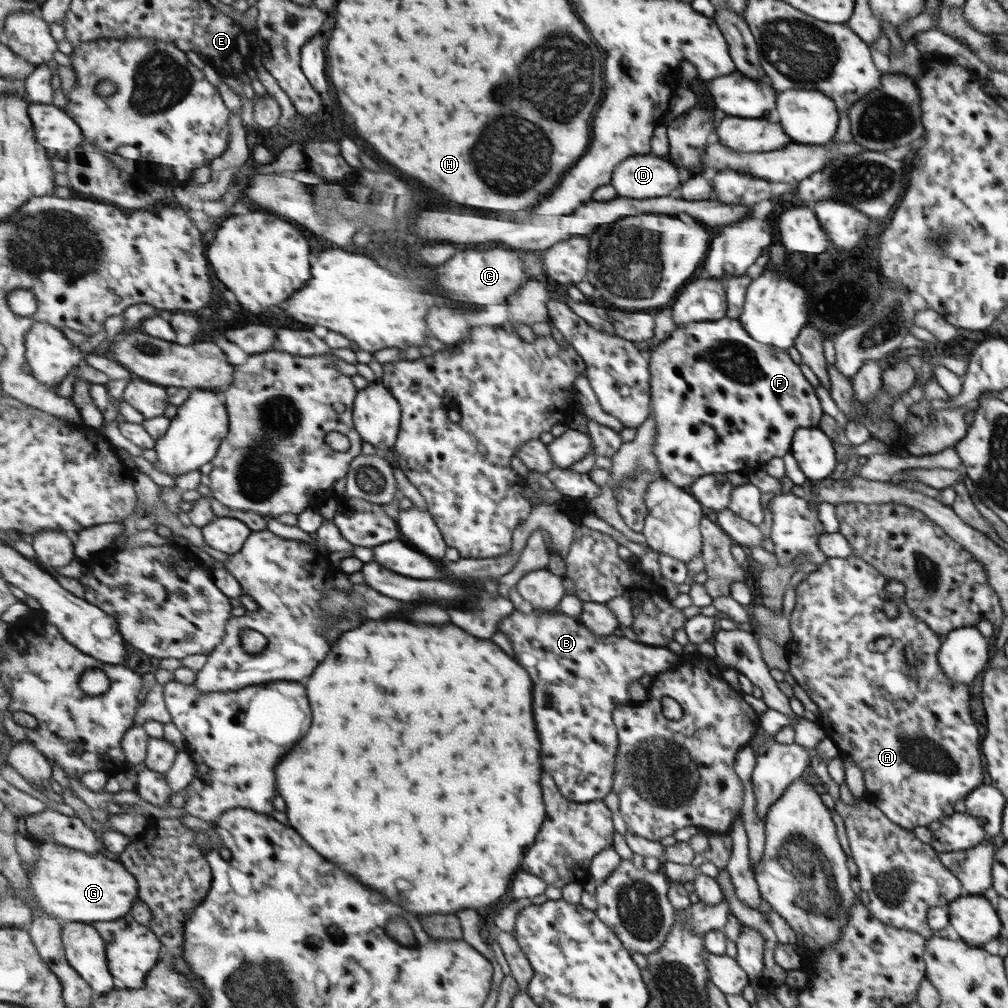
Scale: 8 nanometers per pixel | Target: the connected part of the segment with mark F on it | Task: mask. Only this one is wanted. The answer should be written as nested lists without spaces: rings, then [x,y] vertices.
[[[725,317],[721,320],[708,320],[708,321],[697,321],[692,323],[685,323],[681,326],[676,326],[668,335],[667,338],[664,338],[659,345],[656,346],[653,352],[648,352],[646,354],[648,360],[648,373],[649,373],[649,396],[650,402],[652,402],[651,411],[654,415],[654,455],[658,464],[658,472],[660,472],[660,477],[665,480],[672,481],[673,484],[680,486],[681,488],[688,488],[691,486],[696,479],[699,479],[701,475],[715,475],[715,474],[726,474],[737,472],[737,470],[741,470],[741,468],[745,468],[745,466],[749,466],[749,471],[751,471],[751,466],[759,466],[759,464],[763,464],[763,462],[767,462],[769,458],[781,458],[784,454],[791,451],[792,444],[792,436],[795,434],[795,430],[797,428],[811,428],[811,426],[817,426],[817,422],[820,421],[821,418],[821,408],[819,408],[819,402],[817,402],[817,398],[815,398],[815,394],[813,394],[813,388],[809,386],[809,382],[805,380],[805,376],[801,374],[801,370],[799,370],[799,366],[797,364],[793,364],[791,362],[791,358],[787,356],[787,352],[781,352],[782,350],[777,347],[770,347],[766,344],[761,344],[756,340],[753,340],[752,337],[748,335],[748,332],[745,332],[743,325],[737,319],[729,319]]]

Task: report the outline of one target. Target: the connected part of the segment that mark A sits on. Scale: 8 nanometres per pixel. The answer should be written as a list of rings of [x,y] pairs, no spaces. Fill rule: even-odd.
[[[851,554],[848,558],[829,558],[817,567],[817,570],[809,572],[797,584],[795,590],[795,603],[792,614],[789,616],[789,631],[791,641],[784,644],[789,674],[795,679],[801,690],[816,704],[820,716],[816,724],[825,730],[825,734],[836,744],[840,754],[844,754],[859,770],[864,780],[862,798],[876,805],[878,809],[890,821],[900,825],[901,828],[910,831],[915,826],[929,826],[929,822],[939,820],[953,811],[953,802],[967,798],[970,792],[983,782],[983,764],[979,754],[979,734],[969,714],[969,690],[963,683],[954,683],[944,675],[939,663],[939,638],[933,631],[913,614],[911,609],[904,603],[903,598],[888,599],[885,597],[884,587],[886,580],[880,576],[877,570]],[[883,602],[893,602],[897,606],[896,618],[889,619],[882,611]]]

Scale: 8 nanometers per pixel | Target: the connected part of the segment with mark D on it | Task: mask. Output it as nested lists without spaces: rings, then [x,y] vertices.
[[[633,155],[617,167],[613,184],[619,197],[651,198],[667,196],[681,180],[675,166],[665,162],[665,157]]]

